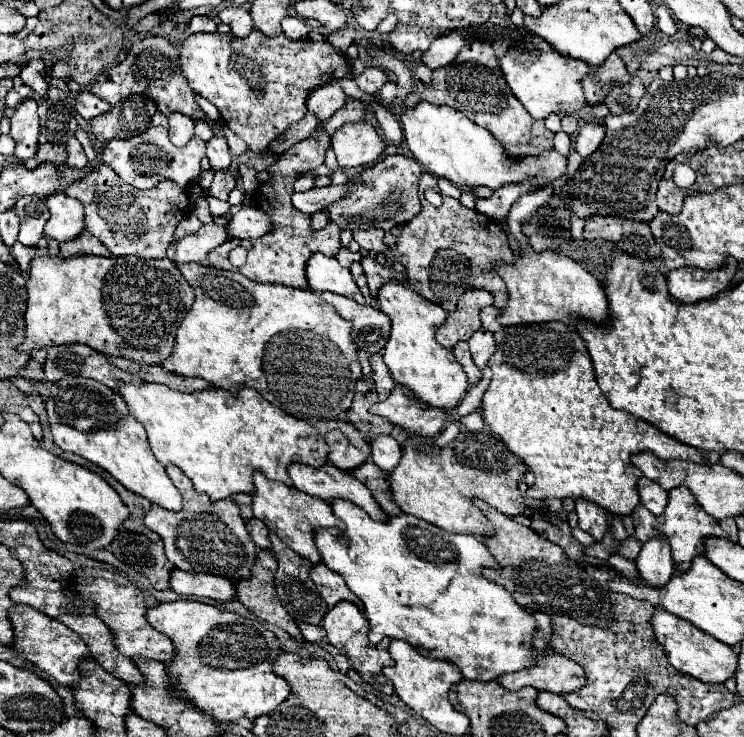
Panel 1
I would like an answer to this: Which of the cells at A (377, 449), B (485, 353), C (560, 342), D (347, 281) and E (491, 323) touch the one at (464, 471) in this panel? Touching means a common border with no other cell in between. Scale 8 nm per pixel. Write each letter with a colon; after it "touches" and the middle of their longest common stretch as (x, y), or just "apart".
A: touches (399, 461)
B: apart
C: touches (508, 447)
D: apart
E: apart

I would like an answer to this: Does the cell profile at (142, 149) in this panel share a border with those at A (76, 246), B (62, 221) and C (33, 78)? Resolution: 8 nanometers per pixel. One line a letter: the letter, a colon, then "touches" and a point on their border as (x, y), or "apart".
A: apart
B: apart
C: apart

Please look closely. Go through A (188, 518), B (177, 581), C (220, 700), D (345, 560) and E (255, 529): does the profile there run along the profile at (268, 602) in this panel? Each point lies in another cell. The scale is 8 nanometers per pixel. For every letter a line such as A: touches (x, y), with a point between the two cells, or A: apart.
A: touches (251, 569)
B: touches (235, 590)
C: touches (257, 617)
D: apart
E: touches (264, 549)

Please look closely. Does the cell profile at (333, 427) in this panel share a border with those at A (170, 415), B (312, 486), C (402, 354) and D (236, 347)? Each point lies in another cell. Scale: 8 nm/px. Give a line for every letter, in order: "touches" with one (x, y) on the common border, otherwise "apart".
A: touches (324, 439)
B: touches (339, 467)
C: apart
D: touches (324, 419)

